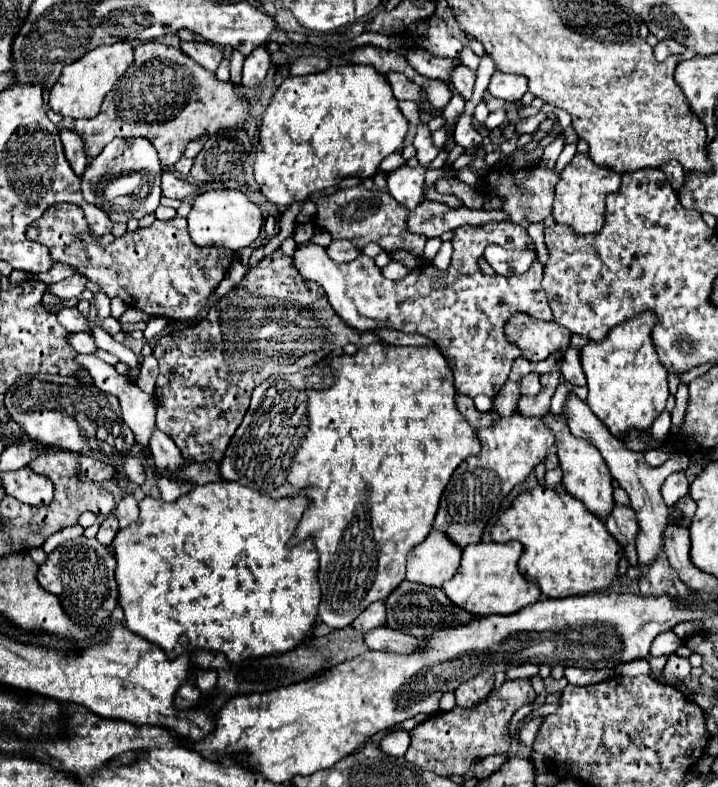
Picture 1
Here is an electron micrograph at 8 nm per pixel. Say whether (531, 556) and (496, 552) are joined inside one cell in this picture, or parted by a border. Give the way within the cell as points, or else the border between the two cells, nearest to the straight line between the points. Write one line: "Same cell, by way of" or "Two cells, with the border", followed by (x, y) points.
Two cells, with the border (492, 541), (505, 543), (516, 540), (522, 544), (523, 551), (517, 564), (518, 571), (526, 579), (535, 583), (543, 594)

